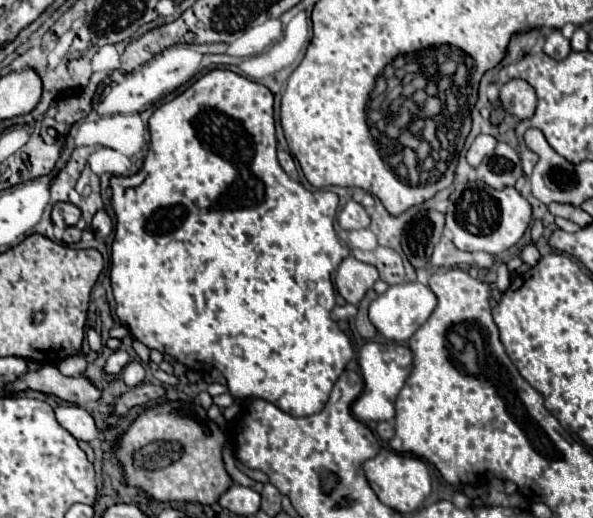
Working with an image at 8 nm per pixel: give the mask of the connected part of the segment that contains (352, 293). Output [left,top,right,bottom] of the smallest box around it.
[335,256,379,304]

